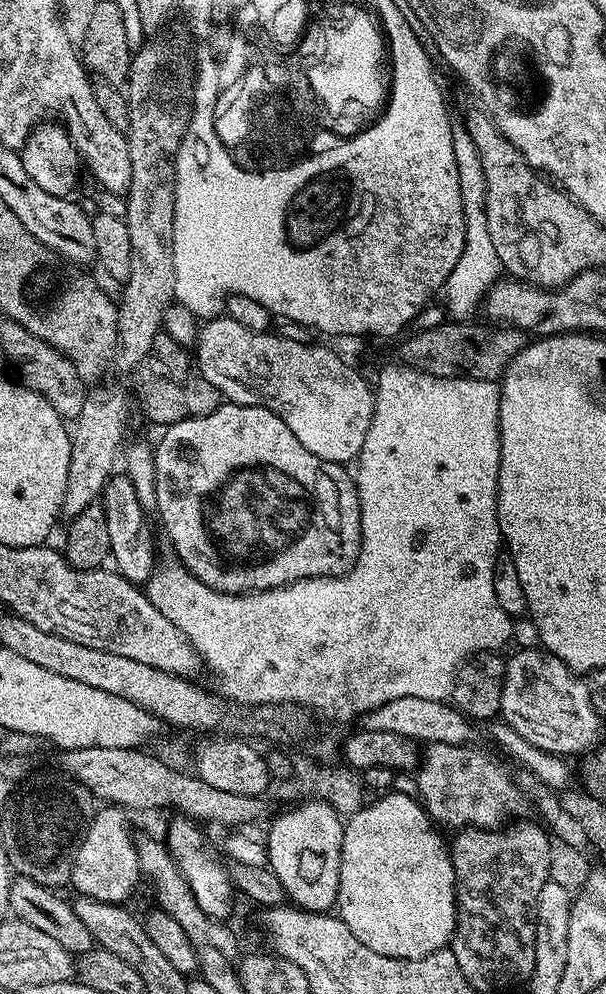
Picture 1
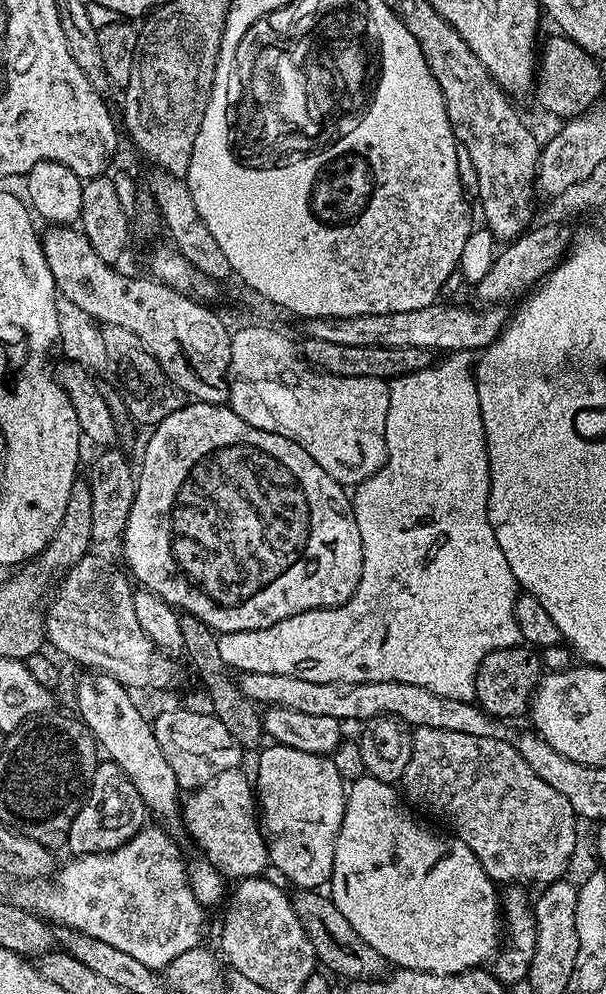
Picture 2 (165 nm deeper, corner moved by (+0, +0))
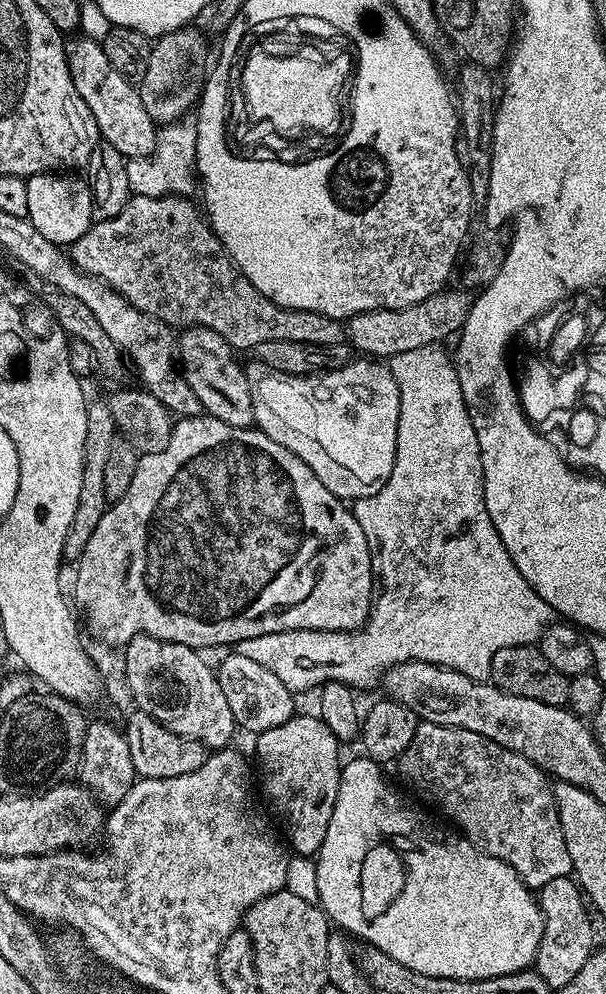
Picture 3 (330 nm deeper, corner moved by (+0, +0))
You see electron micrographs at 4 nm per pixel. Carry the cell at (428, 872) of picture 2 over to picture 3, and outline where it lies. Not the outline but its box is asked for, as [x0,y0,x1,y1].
[314,758,544,978]

